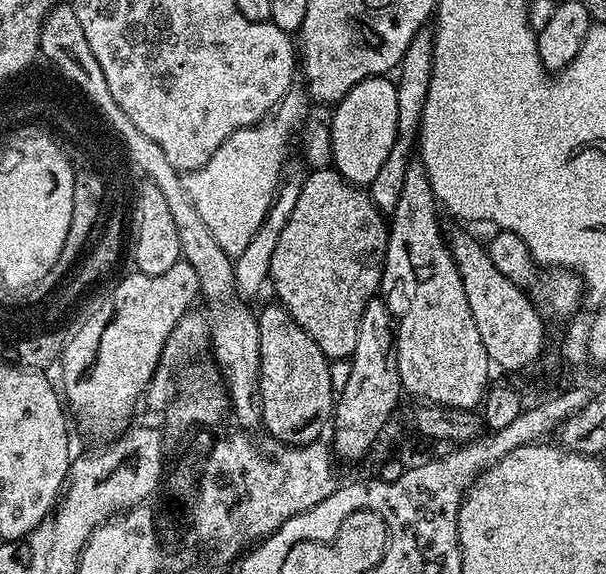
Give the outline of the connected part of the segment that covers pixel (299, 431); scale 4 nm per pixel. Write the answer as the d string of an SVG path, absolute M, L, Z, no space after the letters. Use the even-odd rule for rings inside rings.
M281 304L273 305L264 307L262 311L258 310L256 314L260 336L259 390L260 400L262 401L262 426L265 433L276 439L277 442L287 442L289 446L306 446L310 442L319 441L323 437L322 429L325 426L327 429L328 423L331 421L336 405L336 379L334 372L330 370L331 359L326 358L324 352L320 352L320 344L316 344L316 340L312 340L312 336L308 336L308 332L304 332L304 328L300 328L300 324L296 324L296 320L287 312L285 306Z

